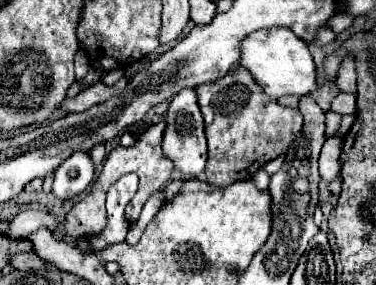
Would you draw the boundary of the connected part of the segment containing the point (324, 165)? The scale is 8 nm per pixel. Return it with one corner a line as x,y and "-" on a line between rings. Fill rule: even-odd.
329,137
319,155
319,173
325,183
331,183
339,175
339,155
341,155
343,139

